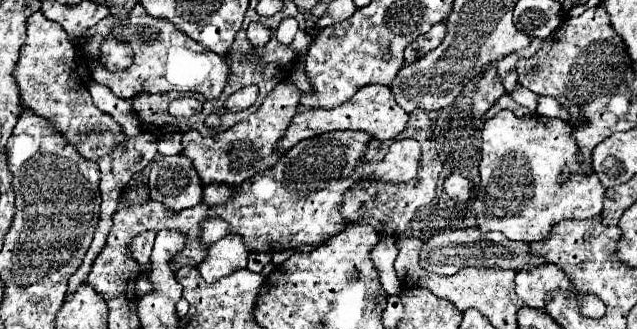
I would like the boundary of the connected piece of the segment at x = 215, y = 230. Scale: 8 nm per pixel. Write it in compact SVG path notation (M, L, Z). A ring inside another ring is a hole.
M213 218L213 220L201 223L201 244L208 247L219 241L219 238L225 238L225 236L227 236L227 224L219 222L219 218Z

